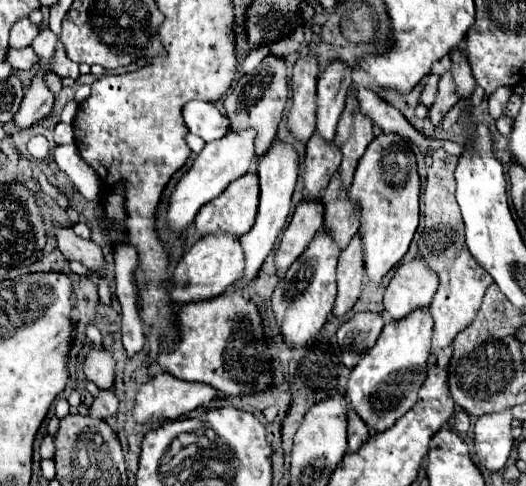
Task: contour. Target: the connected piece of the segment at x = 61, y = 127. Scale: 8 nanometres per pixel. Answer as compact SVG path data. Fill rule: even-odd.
M57 123L55 131L53 131L53 139L55 139L57 145L69 145L69 143L75 143L75 137L73 137L73 125Z

